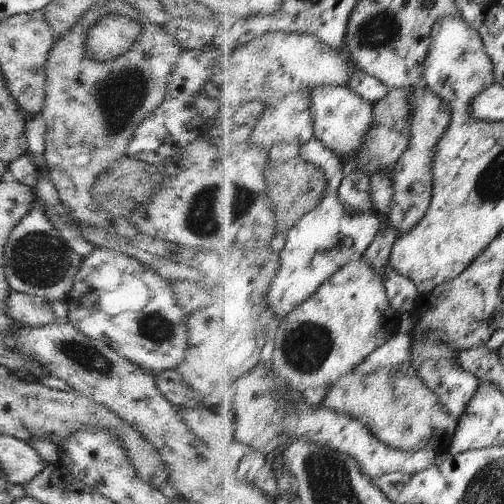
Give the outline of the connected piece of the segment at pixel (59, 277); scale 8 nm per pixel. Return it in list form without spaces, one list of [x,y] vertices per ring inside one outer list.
[[[42,206],[31,212],[12,228],[4,248],[4,276],[12,291],[41,297],[46,302],[65,300],[74,287],[74,280],[83,258],[73,252],[60,232],[44,216]]]

